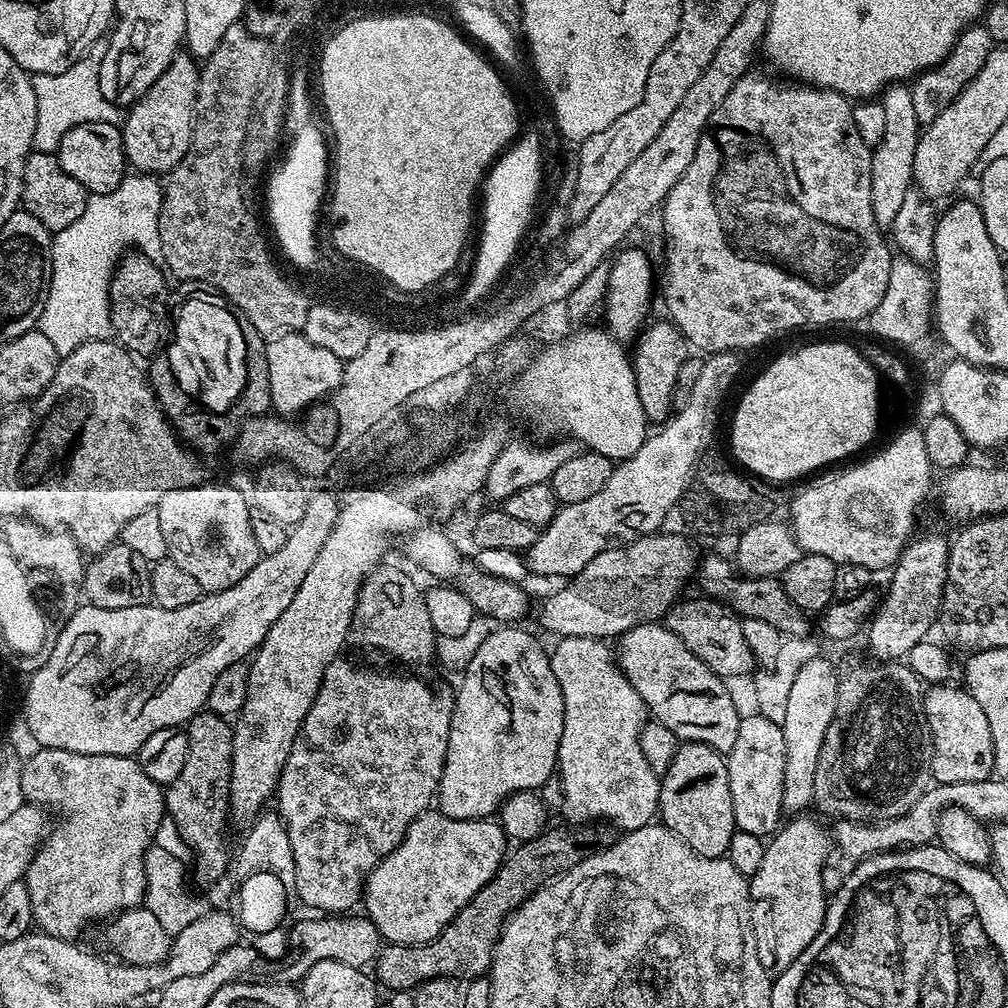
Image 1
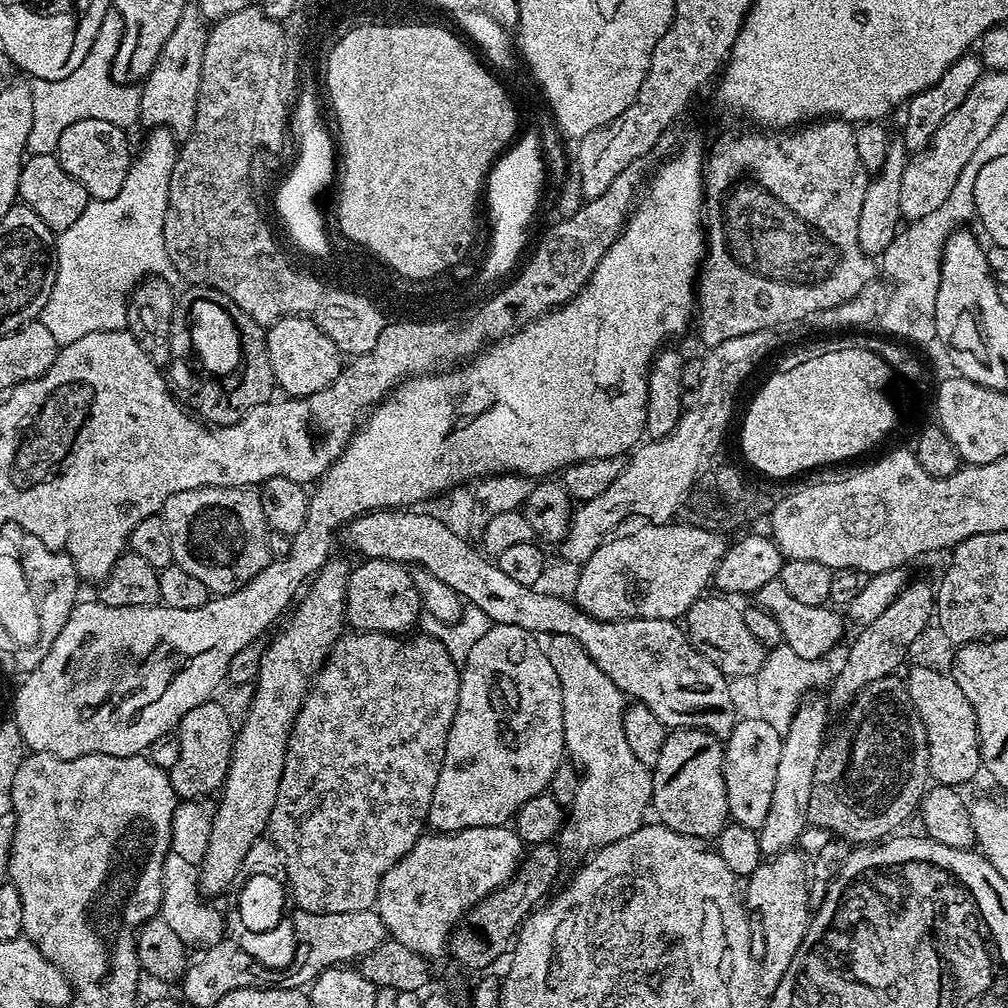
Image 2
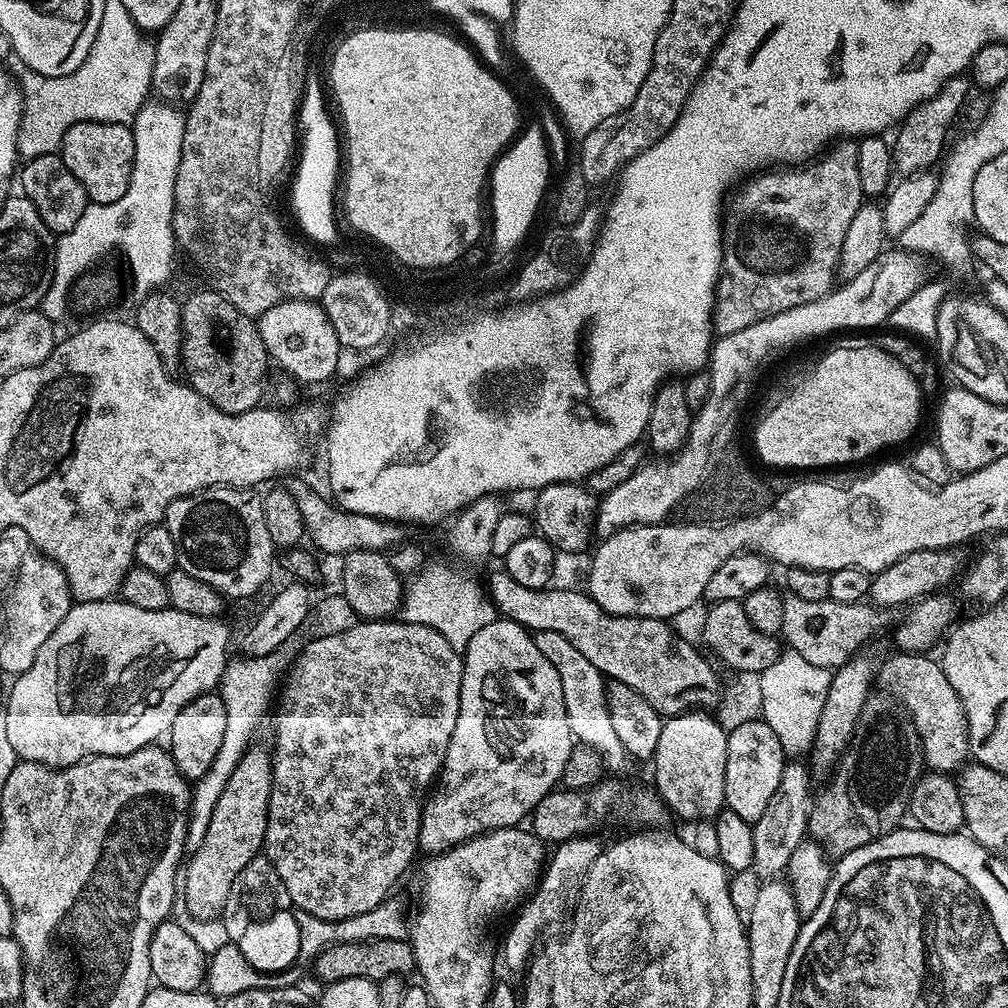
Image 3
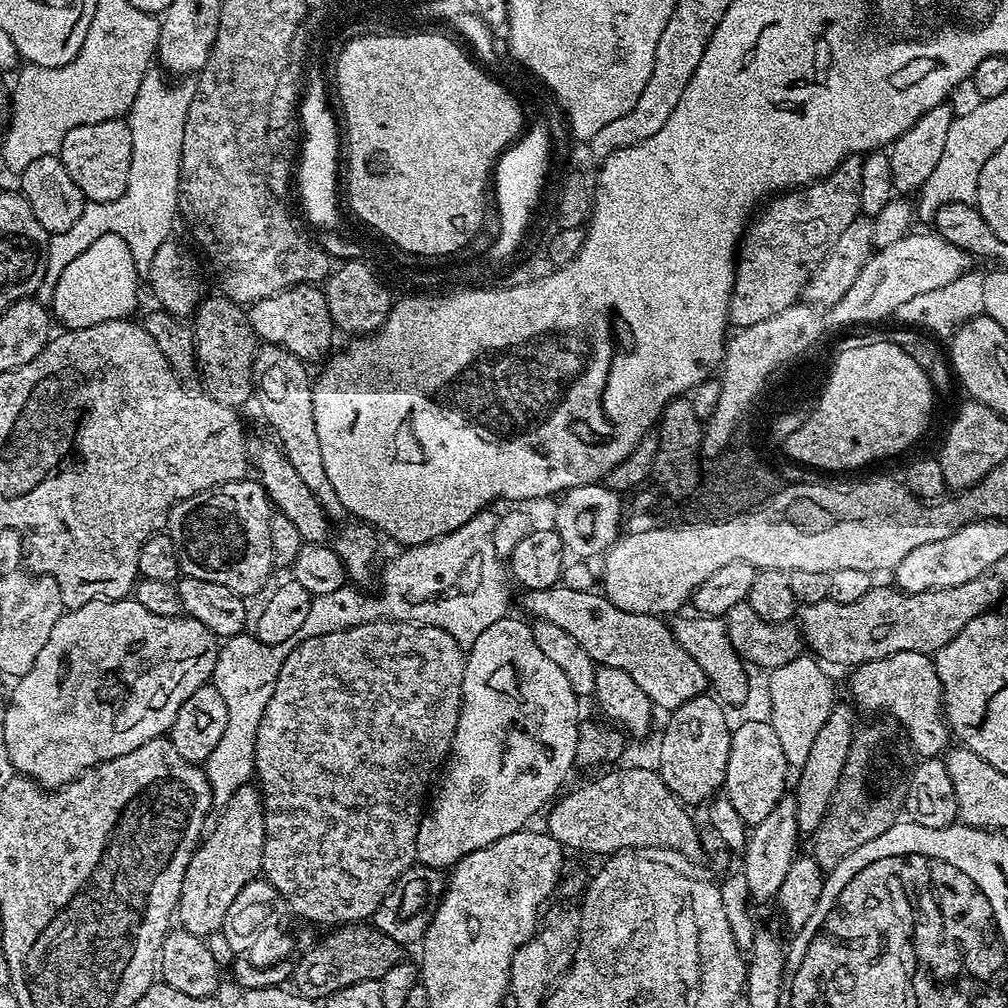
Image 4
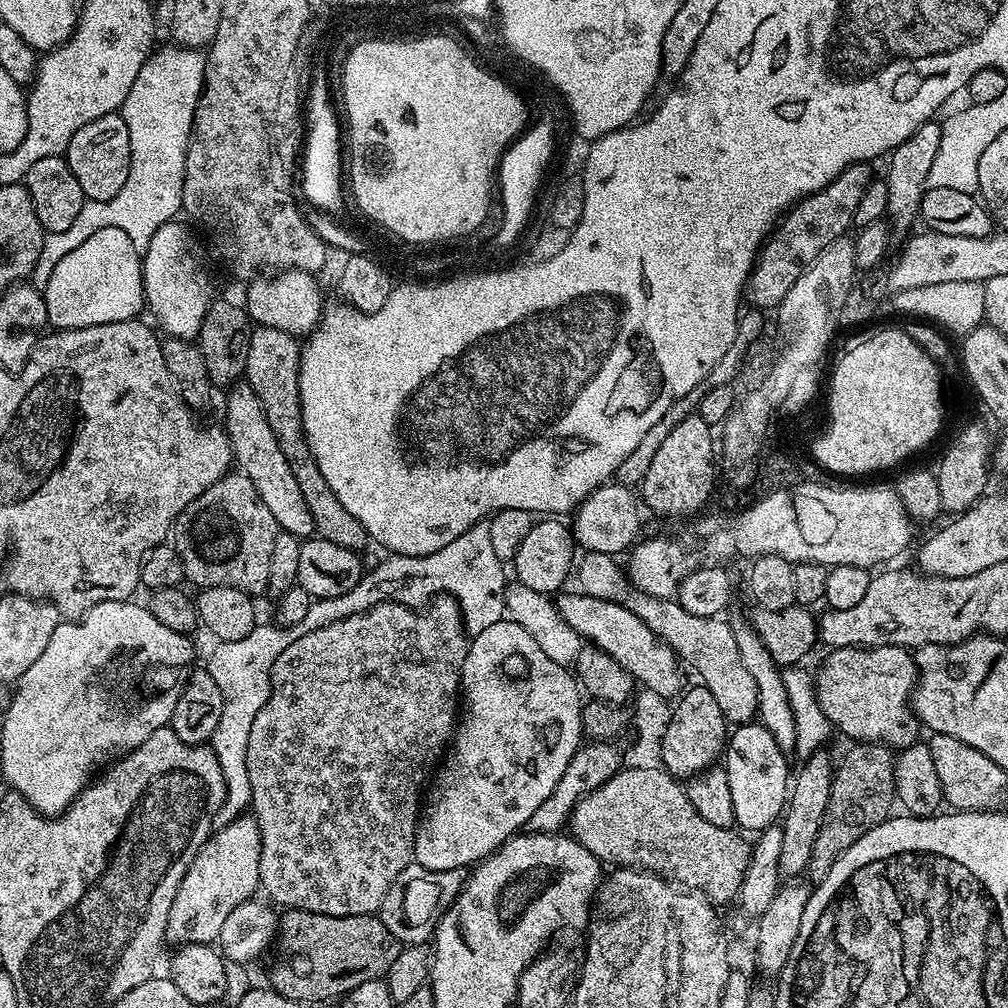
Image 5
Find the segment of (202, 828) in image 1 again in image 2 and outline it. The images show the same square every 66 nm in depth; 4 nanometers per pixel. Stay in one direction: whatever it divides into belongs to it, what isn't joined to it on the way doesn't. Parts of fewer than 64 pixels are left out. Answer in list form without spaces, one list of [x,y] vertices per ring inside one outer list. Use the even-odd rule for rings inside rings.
[[[213,698],[194,706],[194,710],[190,710],[190,714],[183,716],[179,722],[180,757],[170,769],[170,779],[181,801],[212,798],[223,789],[228,761],[232,759],[234,720],[232,724],[231,714],[218,701]]]

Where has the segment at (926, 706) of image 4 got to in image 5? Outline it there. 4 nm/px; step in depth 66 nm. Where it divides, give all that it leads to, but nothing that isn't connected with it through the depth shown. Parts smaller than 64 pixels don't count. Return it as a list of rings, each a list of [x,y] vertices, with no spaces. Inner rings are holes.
[[[878,646],[877,648],[834,648],[827,653],[828,657],[824,660],[824,665],[814,672],[814,681],[816,689],[816,698],[822,708],[822,712],[828,719],[829,725],[836,728],[844,736],[849,736],[849,741],[859,742],[861,744],[887,744],[893,750],[909,748],[911,744],[917,743],[919,732],[922,732],[922,725],[916,718],[910,703],[912,693],[916,691],[916,682],[918,673],[916,671],[916,657],[909,649],[899,648],[898,646]]]

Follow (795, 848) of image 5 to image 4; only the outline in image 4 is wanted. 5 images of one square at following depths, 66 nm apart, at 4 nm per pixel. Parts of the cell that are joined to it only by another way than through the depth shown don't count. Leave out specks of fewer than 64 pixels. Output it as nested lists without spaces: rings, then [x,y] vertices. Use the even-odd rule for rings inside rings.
[[[836,702],[832,705],[829,718],[823,723],[818,734],[815,735],[810,752],[804,756],[804,761],[798,768],[800,777],[796,780],[794,795],[796,798],[796,821],[801,833],[815,833],[816,827],[822,822],[822,818],[826,814],[826,810],[832,805],[834,790],[838,790],[838,782],[844,773],[846,758],[850,754],[850,746],[852,745],[854,735],[852,723],[855,722],[857,716],[853,705],[848,704]]]

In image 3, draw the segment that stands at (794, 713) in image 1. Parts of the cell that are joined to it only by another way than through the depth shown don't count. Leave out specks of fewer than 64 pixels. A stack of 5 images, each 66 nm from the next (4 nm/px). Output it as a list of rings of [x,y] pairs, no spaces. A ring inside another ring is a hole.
[[[785,763],[782,770],[782,782],[778,782],[778,790],[770,798],[762,818],[752,824],[752,842],[750,845],[750,868],[760,878],[776,878],[787,869],[790,854],[808,836],[808,814],[814,803],[814,783],[807,763]]]

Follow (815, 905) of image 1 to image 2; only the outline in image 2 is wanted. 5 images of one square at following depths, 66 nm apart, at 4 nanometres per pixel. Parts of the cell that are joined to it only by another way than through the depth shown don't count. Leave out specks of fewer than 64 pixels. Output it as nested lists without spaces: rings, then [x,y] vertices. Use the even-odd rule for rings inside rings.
[[[800,850],[780,852],[777,856],[765,859],[765,864],[757,868],[755,865],[751,869],[747,877],[748,889],[742,892],[747,907],[755,915],[756,912],[760,915],[758,932],[764,935],[764,956],[762,952],[758,960],[760,987],[768,994],[775,992],[778,982],[782,982],[810,927],[810,872],[807,867],[804,869],[804,860],[806,864],[805,853]]]

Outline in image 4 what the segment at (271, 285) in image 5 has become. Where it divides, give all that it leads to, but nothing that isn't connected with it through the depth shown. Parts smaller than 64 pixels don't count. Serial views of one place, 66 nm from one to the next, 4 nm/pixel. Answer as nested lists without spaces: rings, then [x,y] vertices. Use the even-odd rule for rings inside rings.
[[[298,284],[287,288],[270,298],[262,298],[247,309],[248,322],[257,337],[265,344],[277,344],[290,354],[305,362],[313,362],[319,356],[329,355],[334,325],[323,287],[315,284]]]

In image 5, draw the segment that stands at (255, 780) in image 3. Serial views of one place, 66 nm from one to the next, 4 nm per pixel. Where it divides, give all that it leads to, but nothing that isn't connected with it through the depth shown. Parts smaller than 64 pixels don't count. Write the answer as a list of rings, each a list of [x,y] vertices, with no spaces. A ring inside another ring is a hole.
[[[243,814],[229,824],[220,824],[200,847],[194,862],[190,862],[174,902],[170,902],[170,914],[164,922],[167,943],[183,946],[219,941],[222,925],[234,906],[257,895],[261,858],[262,838],[255,816]]]

